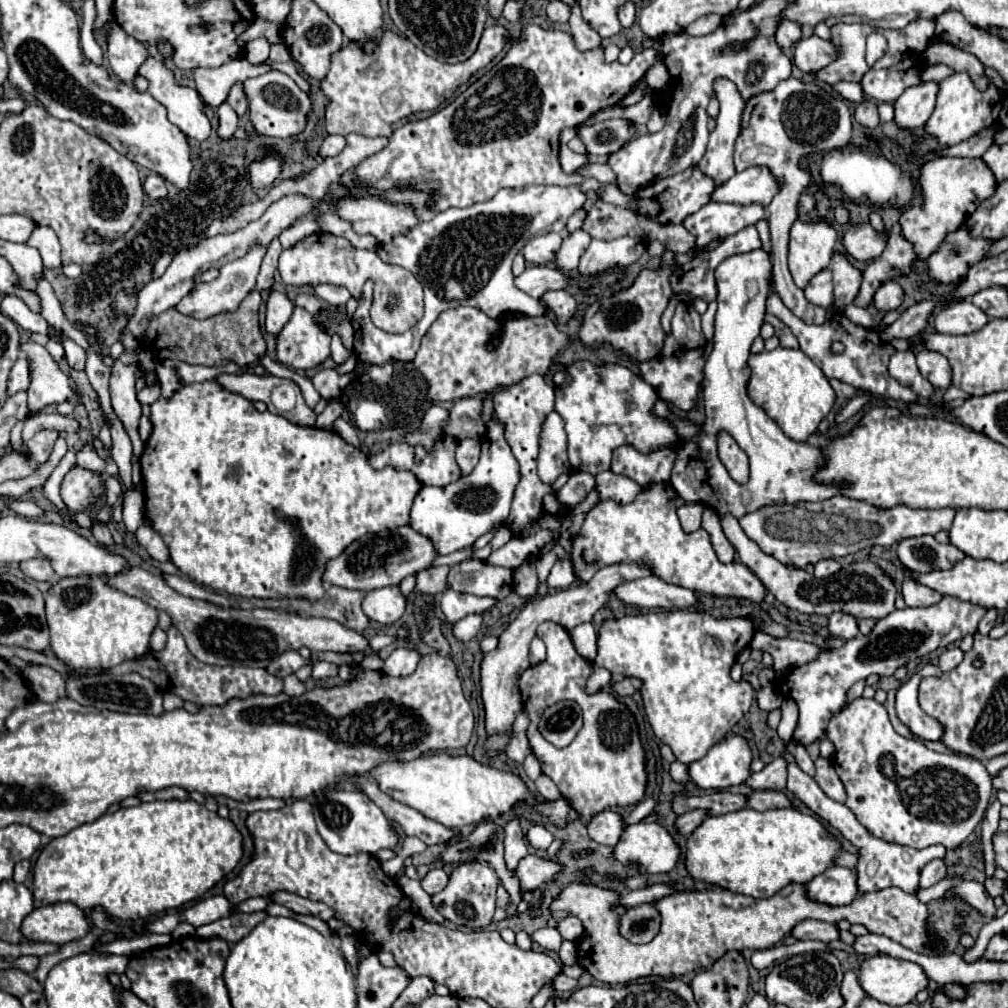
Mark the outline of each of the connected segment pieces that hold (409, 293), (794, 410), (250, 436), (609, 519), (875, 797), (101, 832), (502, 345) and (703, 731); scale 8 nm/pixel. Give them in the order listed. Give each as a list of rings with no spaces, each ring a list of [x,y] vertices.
[[[315,233],[301,239],[291,249],[283,249],[279,255],[278,271],[284,282],[307,282],[307,285],[337,285],[349,289],[353,299],[359,299],[361,287],[367,279],[375,281],[371,319],[383,331],[407,331],[423,315],[423,287],[419,281],[403,267],[383,263],[375,251],[357,249],[347,239],[335,237],[331,233]]]
[[[777,347],[773,351],[763,351],[751,355],[747,361],[751,375],[747,381],[747,395],[755,405],[759,405],[793,441],[807,441],[823,417],[829,415],[835,403],[835,391],[831,389],[827,377],[803,351]]]
[[[215,379],[205,383],[191,383],[175,391],[171,397],[159,397],[151,405],[149,421],[153,425],[153,431],[149,439],[145,441],[143,455],[139,459],[141,463],[141,477],[143,477],[143,493],[145,493],[145,517],[151,523],[151,527],[161,535],[165,545],[171,553],[171,563],[185,573],[191,581],[203,583],[215,591],[223,591],[235,597],[257,597],[257,599],[309,599],[317,601],[325,595],[323,589],[323,571],[327,561],[339,557],[347,545],[351,545],[355,539],[363,537],[365,533],[379,533],[383,527],[399,527],[409,523],[409,511],[411,503],[421,489],[421,483],[415,479],[411,471],[395,471],[393,467],[385,467],[381,471],[375,471],[369,465],[369,459],[365,453],[347,441],[343,441],[335,431],[319,429],[319,427],[299,427],[295,423],[289,423],[281,415],[273,415],[269,411],[259,413],[249,399],[243,395],[231,393],[223,389]]]
[[[657,483],[643,493],[635,503],[619,507],[617,503],[597,503],[583,521],[579,535],[573,541],[571,563],[577,581],[589,581],[595,571],[615,563],[637,563],[651,569],[659,579],[681,585],[699,593],[717,597],[741,597],[749,601],[763,601],[765,587],[755,573],[741,563],[721,563],[713,551],[709,535],[703,527],[685,533],[675,515],[675,491],[667,483]]]
[[[855,699],[851,701],[839,715],[835,715],[831,721],[829,721],[829,727],[827,727],[827,739],[835,745],[835,769],[837,769],[837,775],[839,779],[843,781],[845,789],[847,789],[847,801],[845,805],[855,813],[857,821],[877,839],[883,839],[883,841],[889,841],[889,843],[897,843],[897,845],[907,845],[907,847],[913,847],[913,849],[925,849],[929,845],[935,845],[935,843],[941,843],[945,849],[955,849],[959,847],[971,833],[973,829],[977,827],[977,823],[983,819],[985,815],[985,809],[989,805],[989,797],[993,795],[993,785],[991,785],[991,777],[985,769],[985,765],[977,759],[971,759],[971,757],[961,757],[961,755],[953,755],[953,753],[937,753],[937,751],[931,751],[925,747],[925,743],[917,741],[917,739],[905,739],[901,735],[895,733],[891,721],[889,721],[889,715],[885,711],[883,705],[875,703],[873,699]]]
[[[191,799],[141,803],[137,807],[105,813],[93,823],[83,823],[71,833],[51,839],[41,849],[33,867],[33,899],[41,905],[69,901],[81,911],[103,907],[111,919],[143,921],[203,897],[217,881],[233,871],[241,859],[241,851],[243,839],[235,825]]]
[[[457,307],[443,311],[437,321],[421,339],[421,347],[413,359],[413,365],[429,383],[427,399],[429,401],[453,401],[453,397],[469,397],[479,393],[491,393],[499,385],[515,385],[527,375],[539,373],[545,375],[551,367],[553,355],[564,349],[569,343],[569,335],[559,331],[547,315],[543,317],[515,317],[507,321],[489,319],[483,311],[475,307]]]
[[[697,611],[625,615],[621,619],[607,619],[601,623],[597,633],[597,657],[593,663],[609,669],[611,673],[643,679],[641,695],[655,735],[673,749],[677,761],[691,765],[705,757],[707,751],[719,743],[753,705],[755,689],[747,681],[733,681],[729,677],[729,669],[735,663],[737,653],[749,645],[751,635],[753,623],[745,617],[715,619]]]

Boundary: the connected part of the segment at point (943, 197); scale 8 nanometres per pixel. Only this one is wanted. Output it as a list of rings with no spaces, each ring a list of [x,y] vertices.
[[[937,157],[921,165],[919,185],[921,207],[905,207],[899,223],[903,227],[903,235],[907,235],[907,239],[911,239],[911,243],[915,245],[919,257],[927,259],[927,255],[931,255],[931,251],[939,247],[947,231],[955,231],[955,227],[961,227],[963,221],[975,211],[975,207],[995,193],[997,181],[981,159]]]

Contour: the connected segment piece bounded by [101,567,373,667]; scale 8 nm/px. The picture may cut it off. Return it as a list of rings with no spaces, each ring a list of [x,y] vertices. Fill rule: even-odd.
[[[131,567],[115,575],[101,575],[101,579],[113,589],[139,597],[147,605],[169,613],[173,625],[185,637],[187,649],[203,663],[221,665],[221,667],[237,665],[237,663],[245,667],[267,667],[271,659],[275,659],[275,655],[281,655],[287,651],[299,651],[301,647],[307,647],[311,651],[337,651],[337,653],[363,651],[365,655],[373,653],[367,645],[365,635],[351,631],[331,619],[277,613],[273,609],[255,609],[255,611],[221,609],[213,603],[179,595],[169,585],[165,585],[159,573],[149,573],[141,567]]]

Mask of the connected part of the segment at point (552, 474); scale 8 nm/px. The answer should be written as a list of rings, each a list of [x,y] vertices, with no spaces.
[[[551,411],[543,423],[541,445],[537,457],[537,473],[543,483],[553,483],[561,473],[569,473],[571,465],[567,461],[567,435],[563,429],[563,419],[557,411]]]

